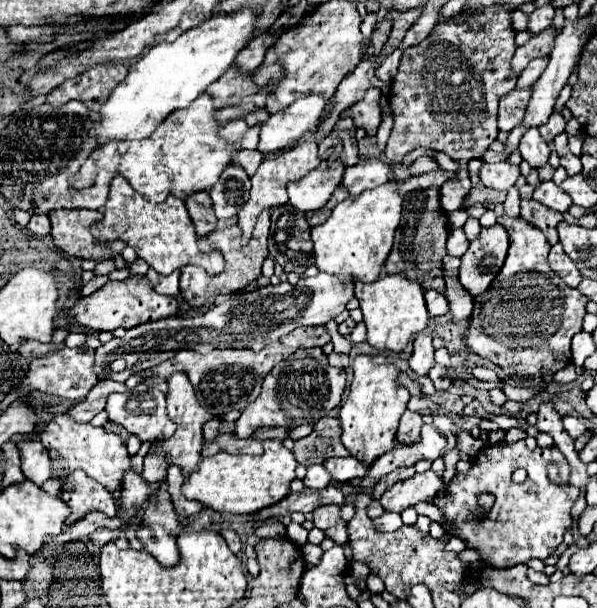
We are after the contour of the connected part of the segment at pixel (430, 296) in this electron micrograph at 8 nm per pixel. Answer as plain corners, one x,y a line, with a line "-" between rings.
430,289
430,291
424,293
424,297
426,297
426,307
428,307
430,315
444,315
444,313
448,313
448,301
446,301
444,295
440,295
438,291

